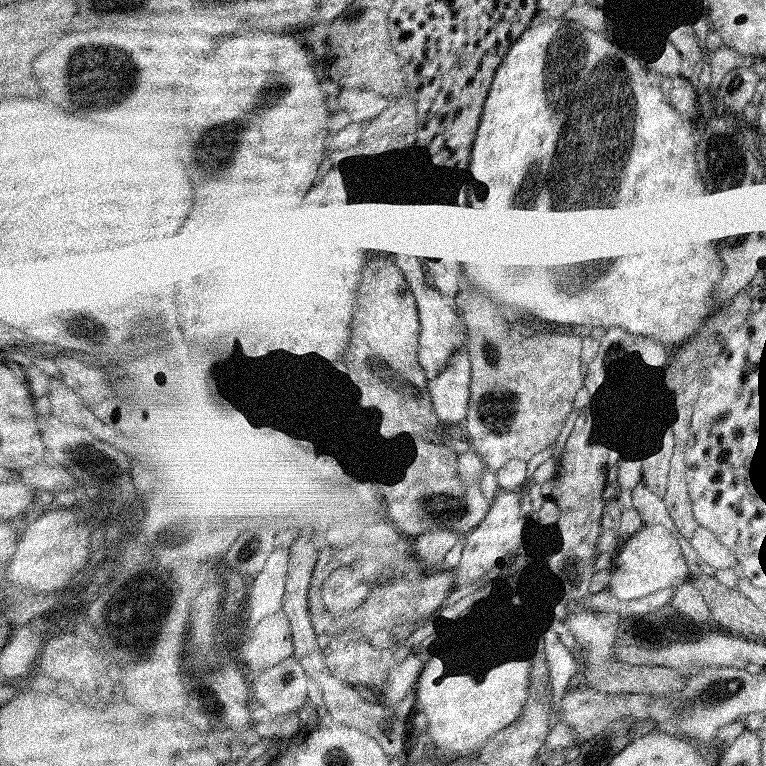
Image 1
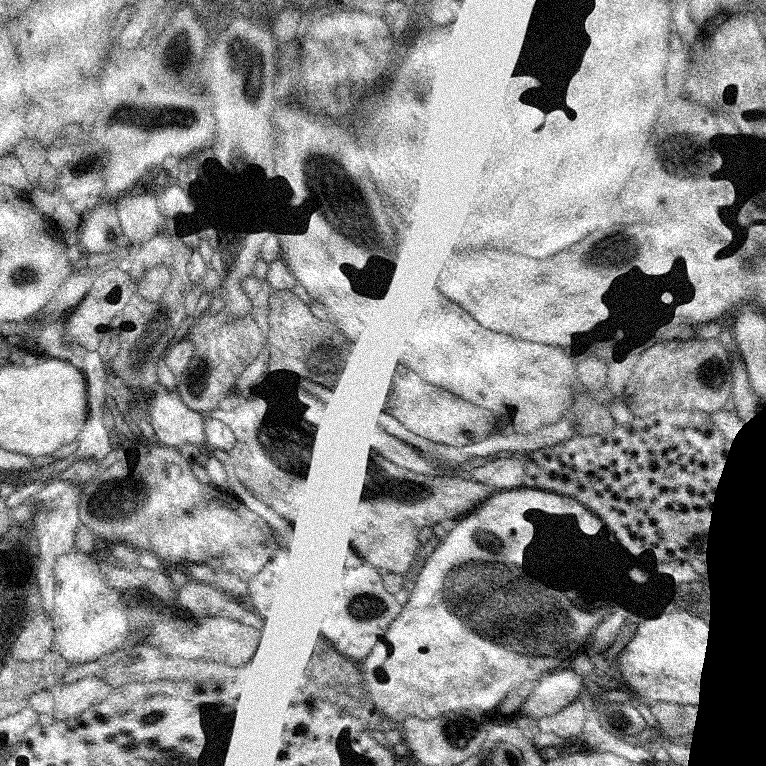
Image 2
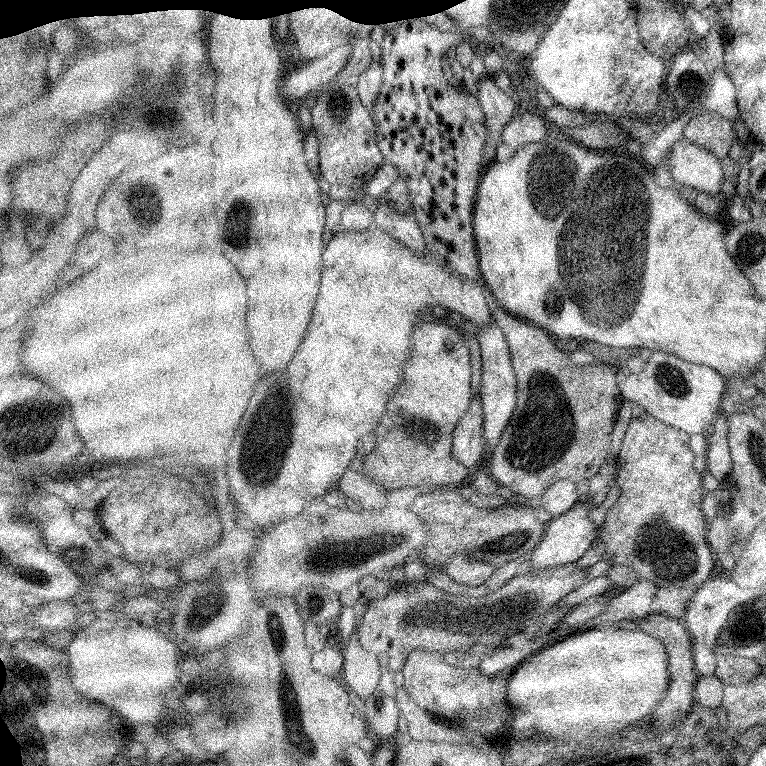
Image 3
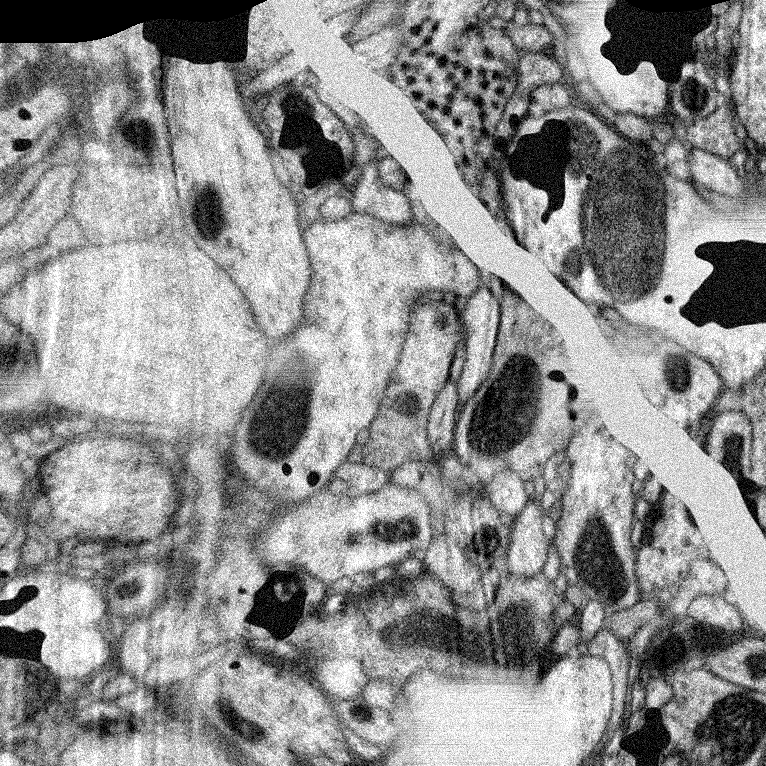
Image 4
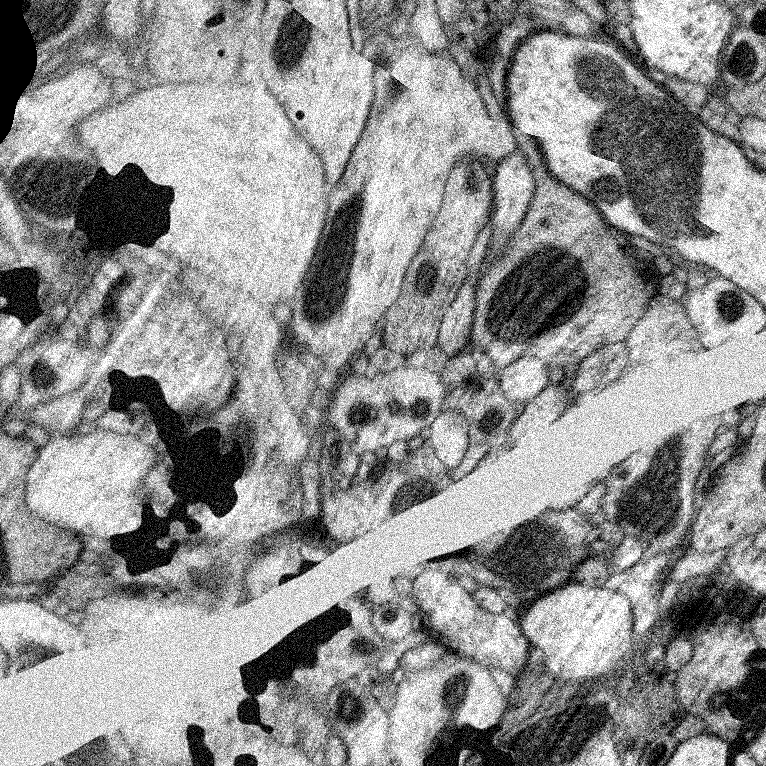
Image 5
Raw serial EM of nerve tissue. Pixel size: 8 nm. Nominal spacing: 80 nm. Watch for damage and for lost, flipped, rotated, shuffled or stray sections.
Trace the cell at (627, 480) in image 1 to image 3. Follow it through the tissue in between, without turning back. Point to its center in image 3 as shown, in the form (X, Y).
(719, 463)

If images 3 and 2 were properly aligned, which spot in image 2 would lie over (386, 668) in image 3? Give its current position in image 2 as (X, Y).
(135, 257)

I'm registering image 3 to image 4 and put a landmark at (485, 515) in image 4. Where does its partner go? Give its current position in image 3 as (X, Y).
(523, 519)

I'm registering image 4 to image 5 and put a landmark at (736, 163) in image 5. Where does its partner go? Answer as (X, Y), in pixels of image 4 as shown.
(698, 213)

